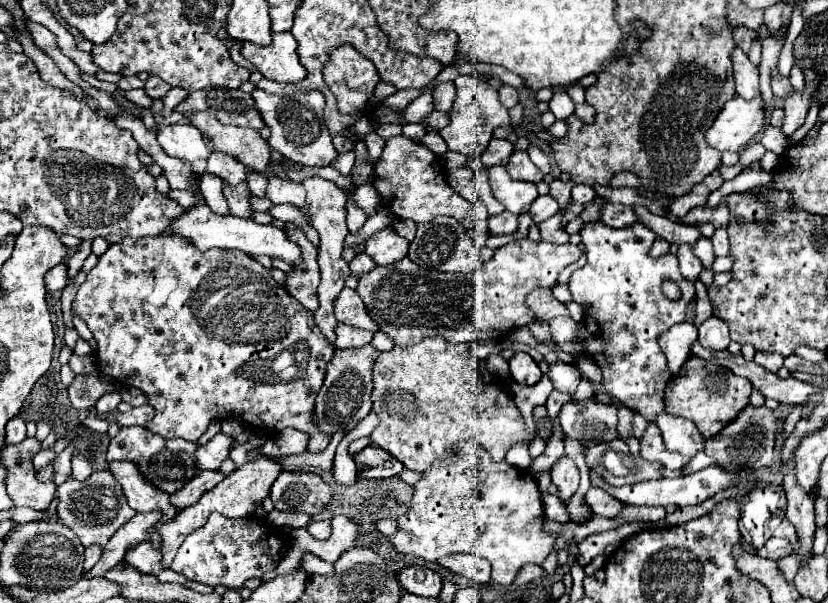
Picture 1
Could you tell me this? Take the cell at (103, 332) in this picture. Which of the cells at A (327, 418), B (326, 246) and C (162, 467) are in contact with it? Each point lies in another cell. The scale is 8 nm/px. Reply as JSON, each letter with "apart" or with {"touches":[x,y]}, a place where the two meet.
{"A":{"touches":[317,394]},"B":{"touches":[320,330]},"C":{"touches":[168,438]}}

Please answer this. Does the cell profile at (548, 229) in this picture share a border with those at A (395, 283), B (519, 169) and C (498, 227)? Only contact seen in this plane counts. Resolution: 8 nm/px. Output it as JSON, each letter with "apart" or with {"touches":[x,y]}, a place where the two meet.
{"A":{"touches":[554,242]},"B":"apart","C":"apart"}

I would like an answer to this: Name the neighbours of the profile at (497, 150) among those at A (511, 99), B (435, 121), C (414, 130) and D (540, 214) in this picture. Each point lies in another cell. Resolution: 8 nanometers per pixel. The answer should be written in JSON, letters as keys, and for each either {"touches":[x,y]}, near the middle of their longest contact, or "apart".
{"A":"apart","B":"apart","C":"apart","D":"apart"}

